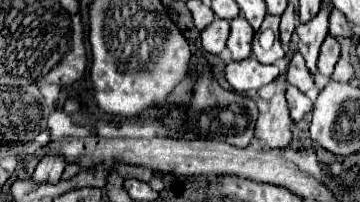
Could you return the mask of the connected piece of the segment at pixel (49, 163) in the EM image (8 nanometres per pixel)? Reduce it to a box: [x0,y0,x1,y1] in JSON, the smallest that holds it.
[31,156,65,184]

